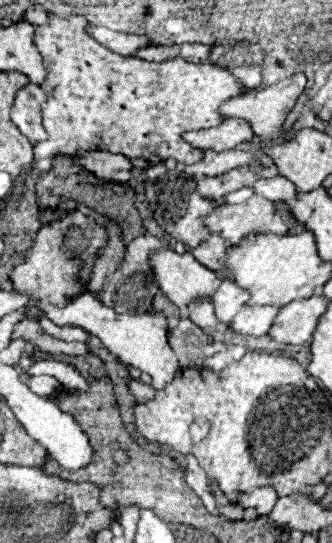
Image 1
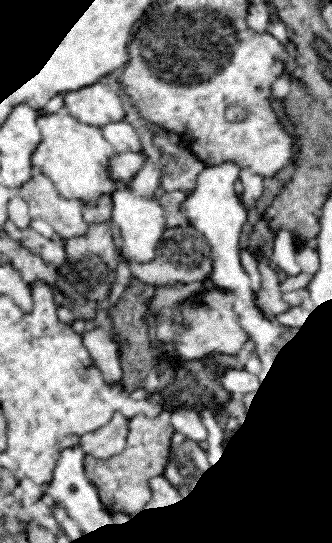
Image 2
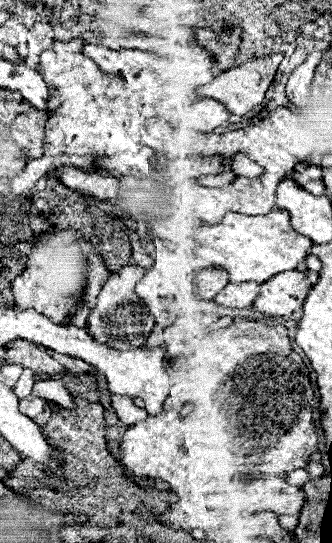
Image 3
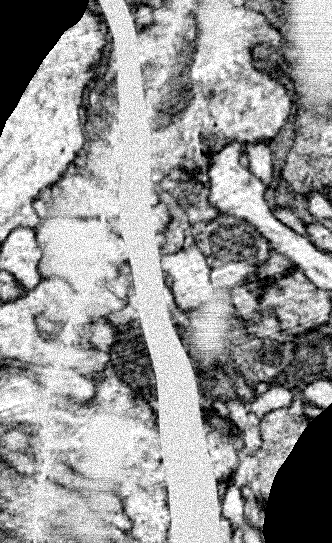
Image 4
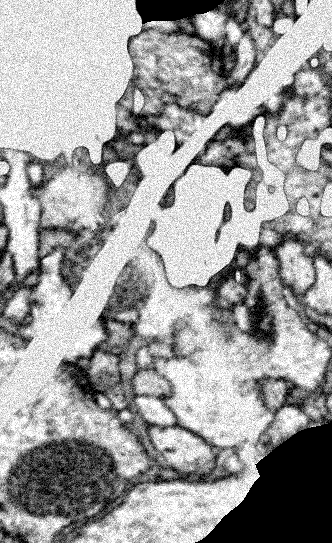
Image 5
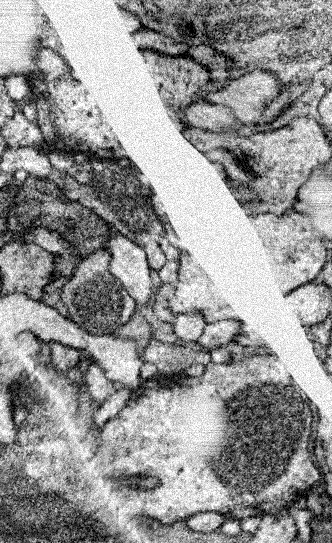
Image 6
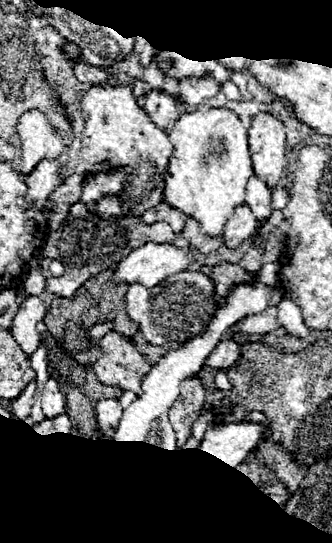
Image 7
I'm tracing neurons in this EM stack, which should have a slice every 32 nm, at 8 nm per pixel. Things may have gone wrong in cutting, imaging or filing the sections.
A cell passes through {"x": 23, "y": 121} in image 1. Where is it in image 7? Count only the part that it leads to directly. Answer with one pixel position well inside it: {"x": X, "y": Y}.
{"x": 0, "y": 315}

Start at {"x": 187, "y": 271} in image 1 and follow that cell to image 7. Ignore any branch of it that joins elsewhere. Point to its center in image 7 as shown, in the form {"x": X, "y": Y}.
{"x": 150, "y": 264}

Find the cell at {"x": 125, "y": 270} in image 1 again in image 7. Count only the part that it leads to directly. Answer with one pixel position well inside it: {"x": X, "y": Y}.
{"x": 177, "y": 310}

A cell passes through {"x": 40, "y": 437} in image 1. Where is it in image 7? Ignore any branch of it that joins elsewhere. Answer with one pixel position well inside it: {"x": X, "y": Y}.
{"x": 224, "y": 449}

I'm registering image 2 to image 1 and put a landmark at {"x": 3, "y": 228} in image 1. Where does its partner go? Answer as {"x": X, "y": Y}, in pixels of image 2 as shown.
{"x": 212, "y": 388}

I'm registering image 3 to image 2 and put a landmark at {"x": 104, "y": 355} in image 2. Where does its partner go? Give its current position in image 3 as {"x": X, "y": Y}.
{"x": 94, "y": 184}

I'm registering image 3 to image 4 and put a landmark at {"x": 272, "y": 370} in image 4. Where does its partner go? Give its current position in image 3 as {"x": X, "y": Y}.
{"x": 38, "y": 205}

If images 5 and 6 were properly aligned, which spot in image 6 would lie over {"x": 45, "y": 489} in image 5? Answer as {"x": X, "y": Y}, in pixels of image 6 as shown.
{"x": 262, "y": 453}

